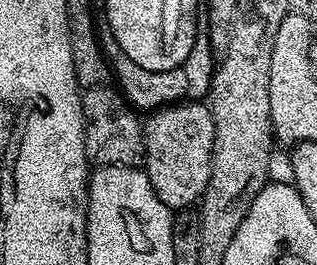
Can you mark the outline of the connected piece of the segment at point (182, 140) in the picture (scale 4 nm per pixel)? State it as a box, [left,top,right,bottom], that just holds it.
[144,100,214,211]

